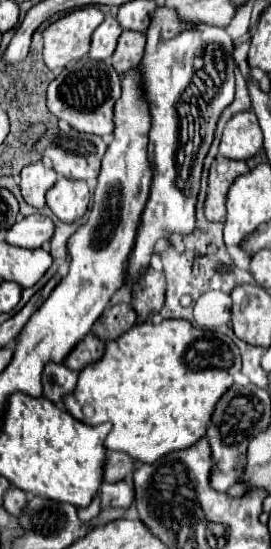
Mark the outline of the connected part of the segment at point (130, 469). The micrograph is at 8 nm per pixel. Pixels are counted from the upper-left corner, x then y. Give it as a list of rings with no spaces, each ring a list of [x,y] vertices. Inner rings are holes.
[[[108,451],[108,459],[104,465],[104,479],[108,483],[118,483],[128,479],[136,469],[136,461],[126,455],[126,453],[118,453],[118,451]]]

